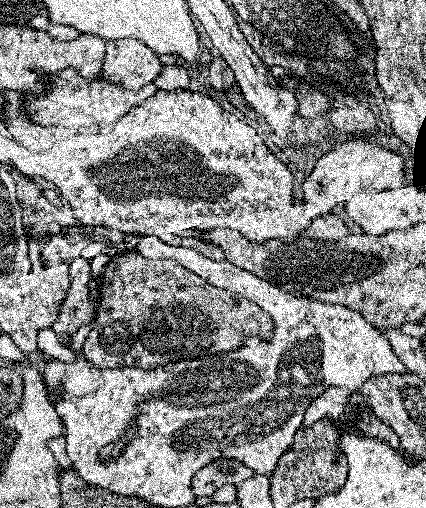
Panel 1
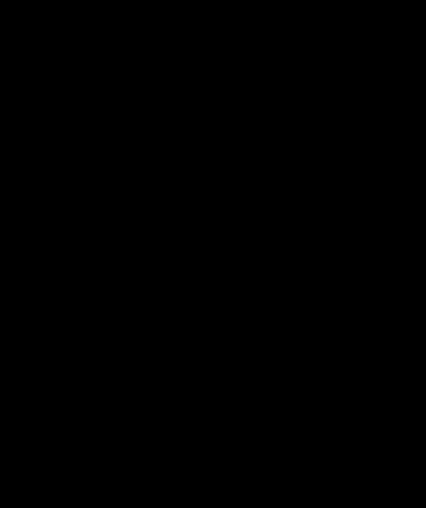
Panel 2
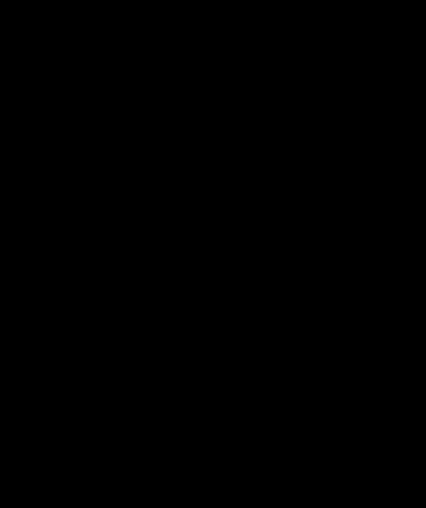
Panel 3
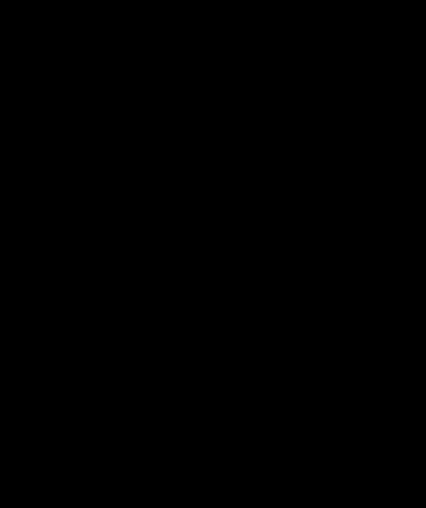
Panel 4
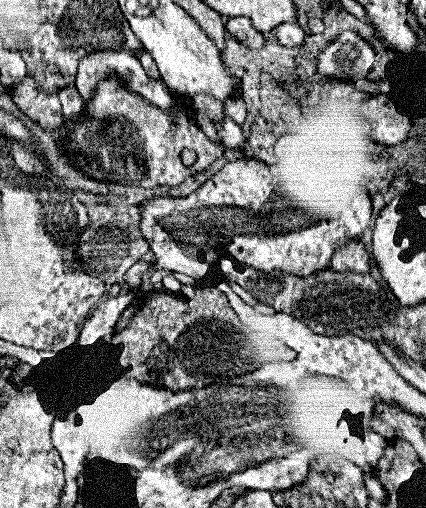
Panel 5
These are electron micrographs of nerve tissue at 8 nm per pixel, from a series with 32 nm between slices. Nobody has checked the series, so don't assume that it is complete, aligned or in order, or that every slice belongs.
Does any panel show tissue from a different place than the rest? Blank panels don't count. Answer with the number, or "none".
none

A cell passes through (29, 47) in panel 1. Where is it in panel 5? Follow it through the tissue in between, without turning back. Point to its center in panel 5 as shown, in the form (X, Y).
(91, 68)

